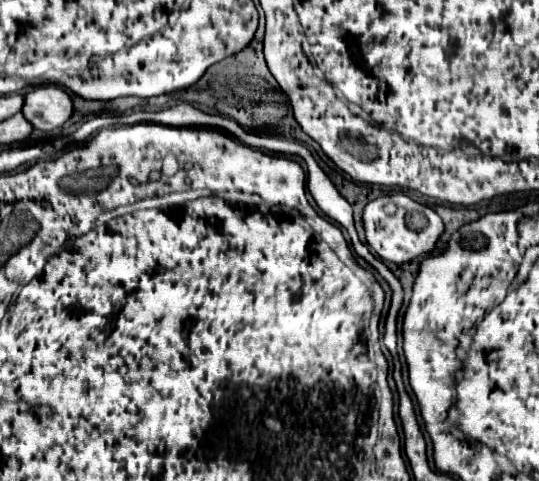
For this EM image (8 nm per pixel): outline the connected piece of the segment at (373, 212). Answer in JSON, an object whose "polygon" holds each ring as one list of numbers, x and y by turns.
{"polygon":[[406,194,380,196,364,208,366,242,370,250,388,262,410,262,418,256,432,254,444,234,444,220,426,204,412,200]]}

